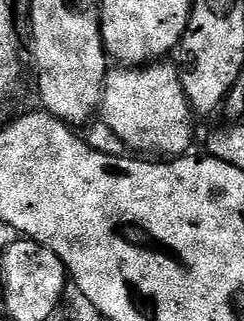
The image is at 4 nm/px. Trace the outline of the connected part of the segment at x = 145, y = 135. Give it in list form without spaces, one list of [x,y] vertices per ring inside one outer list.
[[[169,62],[110,69],[101,92],[99,116],[128,149],[177,158],[190,151],[195,113],[183,90],[180,69],[175,64],[165,63]]]

